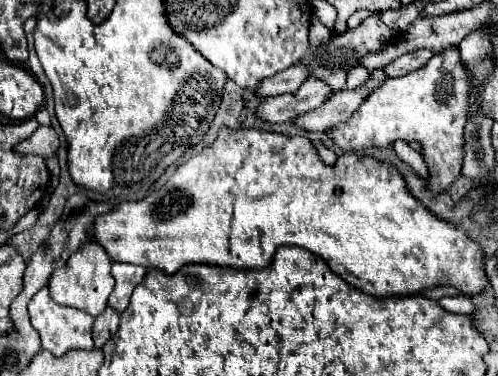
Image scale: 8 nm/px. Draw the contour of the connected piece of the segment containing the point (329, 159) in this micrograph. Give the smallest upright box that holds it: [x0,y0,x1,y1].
[315,142,337,166]

